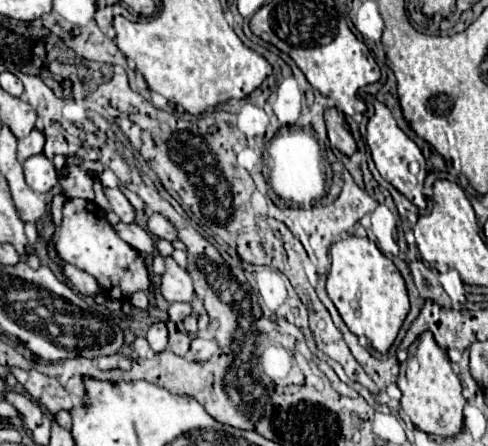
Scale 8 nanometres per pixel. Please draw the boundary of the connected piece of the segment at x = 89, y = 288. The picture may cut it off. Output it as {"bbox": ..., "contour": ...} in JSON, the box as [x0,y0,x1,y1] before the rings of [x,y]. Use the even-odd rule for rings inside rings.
{"bbox":[60,263,104,297],"contour":[[[62,263],[62,265],[60,265],[60,269],[62,269],[64,277],[72,283],[72,287],[74,287],[80,295],[84,295],[84,297],[104,295],[104,289],[100,289],[98,281],[96,281],[90,273],[84,273],[84,271],[76,269],[76,267],[74,267],[74,265],[70,265],[70,263]]]}

